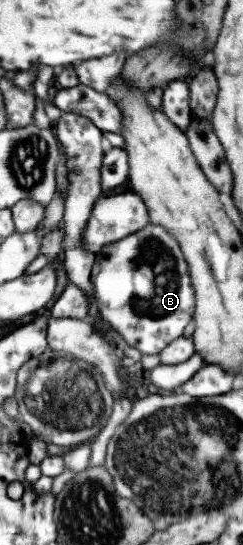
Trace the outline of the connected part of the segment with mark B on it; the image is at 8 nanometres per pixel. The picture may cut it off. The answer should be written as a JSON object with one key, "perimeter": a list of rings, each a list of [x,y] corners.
{"perimeter":[[[148,223],[128,236],[105,244],[94,254],[90,282],[95,306],[102,319],[116,334],[140,355],[159,354],[168,343],[182,336],[184,327],[192,320],[194,295],[187,264],[174,237],[161,226]]]}

